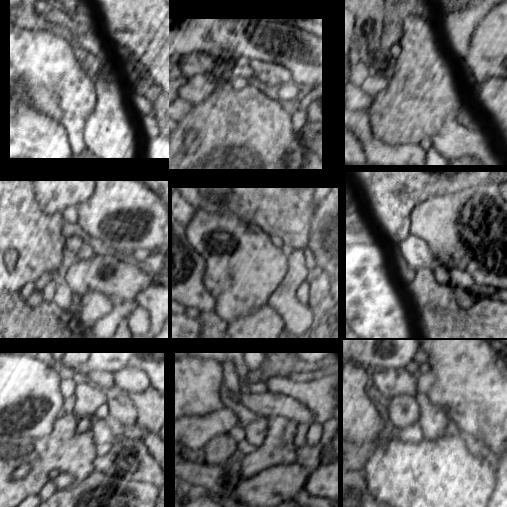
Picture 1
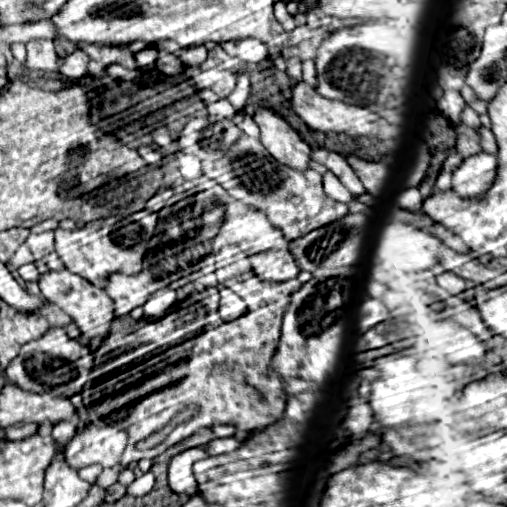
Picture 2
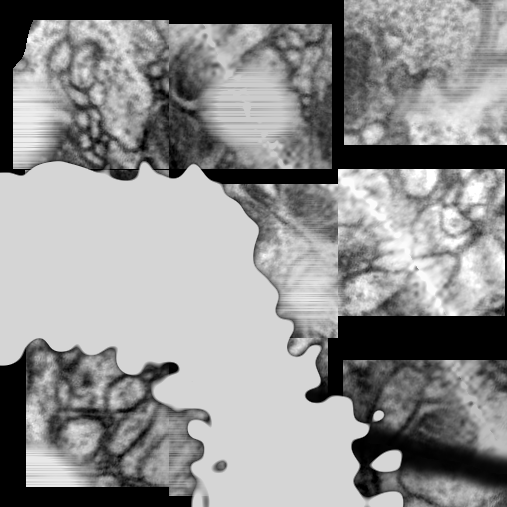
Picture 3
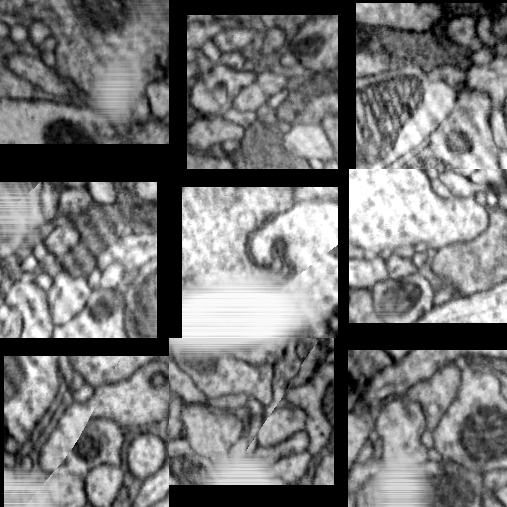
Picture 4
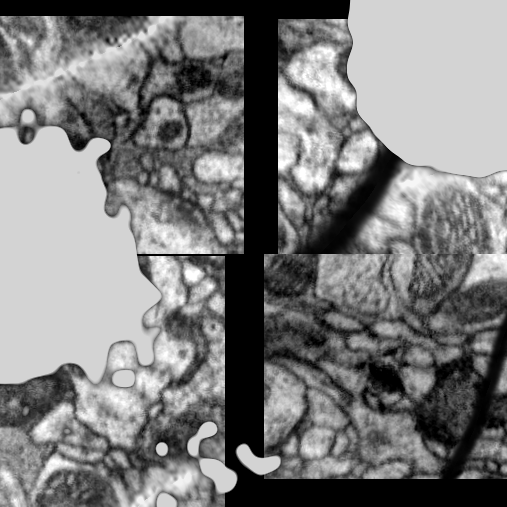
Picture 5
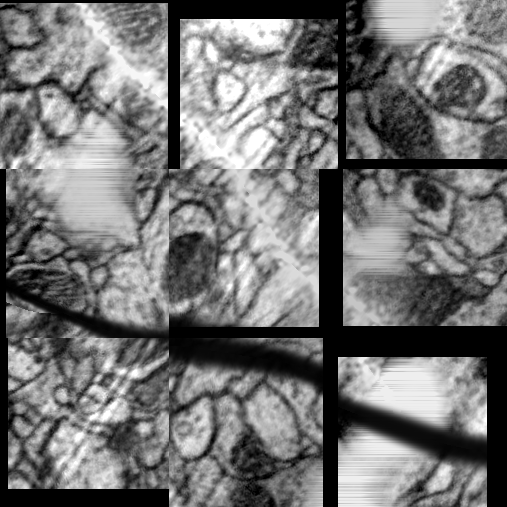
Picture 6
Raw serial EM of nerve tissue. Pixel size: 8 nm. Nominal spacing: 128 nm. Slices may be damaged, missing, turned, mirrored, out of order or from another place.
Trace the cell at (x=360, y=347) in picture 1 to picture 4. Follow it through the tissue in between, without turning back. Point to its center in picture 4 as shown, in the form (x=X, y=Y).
(x=103, y=482)

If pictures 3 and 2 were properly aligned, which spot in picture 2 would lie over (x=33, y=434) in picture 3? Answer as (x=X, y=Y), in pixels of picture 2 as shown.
(x=483, y=450)

